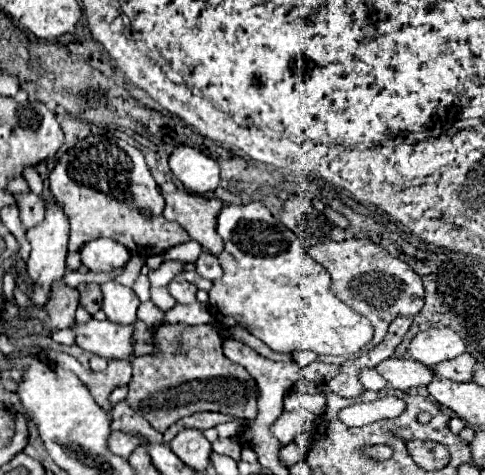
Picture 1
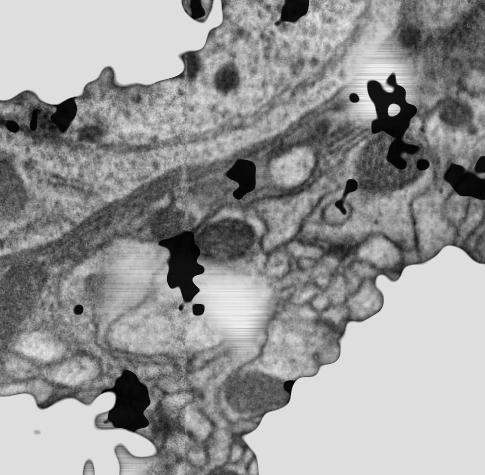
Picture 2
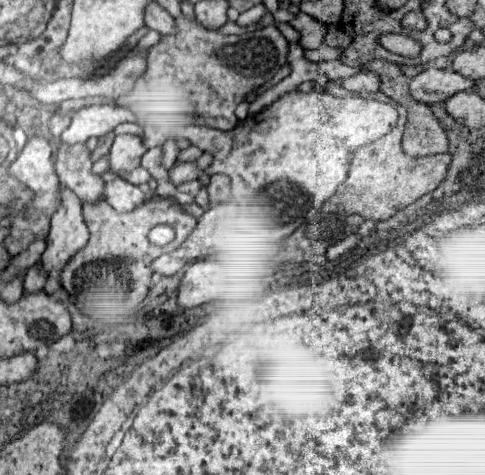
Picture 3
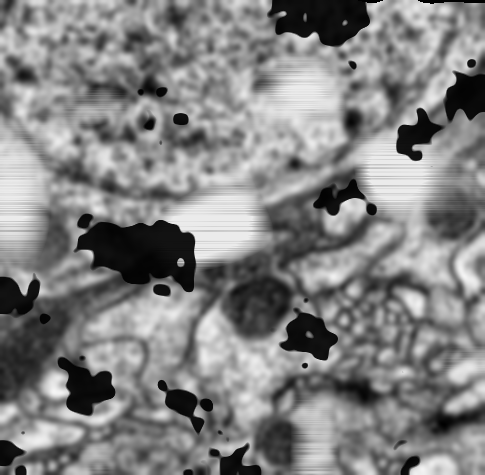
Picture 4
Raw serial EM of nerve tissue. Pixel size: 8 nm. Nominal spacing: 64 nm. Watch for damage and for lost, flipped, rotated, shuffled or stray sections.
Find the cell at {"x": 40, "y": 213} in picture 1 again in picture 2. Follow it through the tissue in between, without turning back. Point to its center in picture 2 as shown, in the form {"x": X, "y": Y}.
{"x": 457, "y": 205}

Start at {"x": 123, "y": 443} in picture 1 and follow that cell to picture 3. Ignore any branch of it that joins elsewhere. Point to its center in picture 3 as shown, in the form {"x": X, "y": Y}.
{"x": 155, "y": 18}

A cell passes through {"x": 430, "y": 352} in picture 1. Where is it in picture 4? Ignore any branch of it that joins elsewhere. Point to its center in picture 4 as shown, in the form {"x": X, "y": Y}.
{"x": 52, "y": 385}

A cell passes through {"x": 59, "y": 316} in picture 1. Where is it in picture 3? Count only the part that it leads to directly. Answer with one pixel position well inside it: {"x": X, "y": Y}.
{"x": 73, "y": 166}

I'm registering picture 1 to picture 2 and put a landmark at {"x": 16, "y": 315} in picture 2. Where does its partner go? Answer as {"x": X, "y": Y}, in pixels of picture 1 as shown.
{"x": 468, "y": 315}

